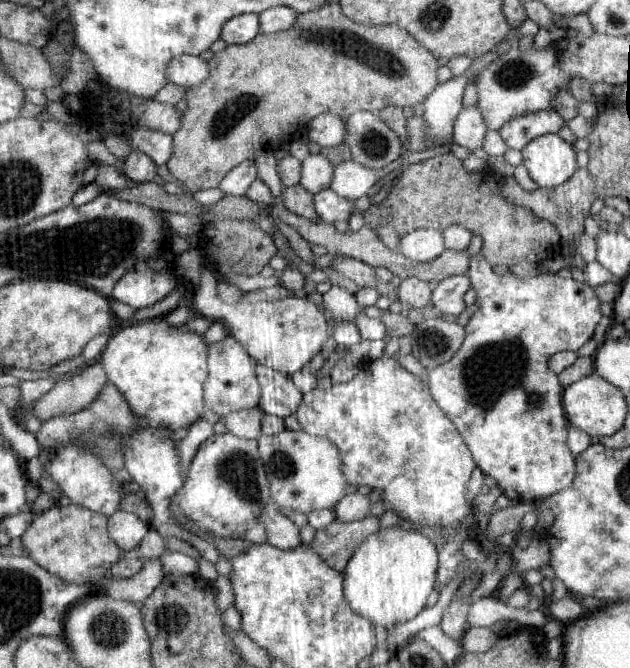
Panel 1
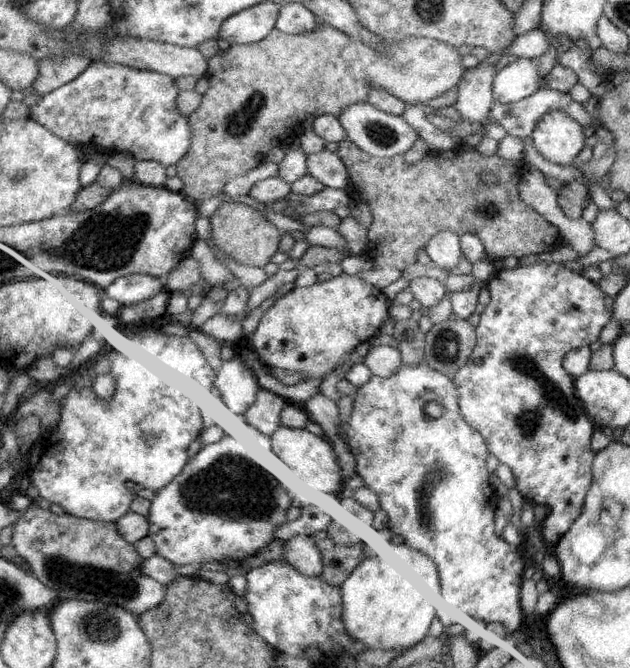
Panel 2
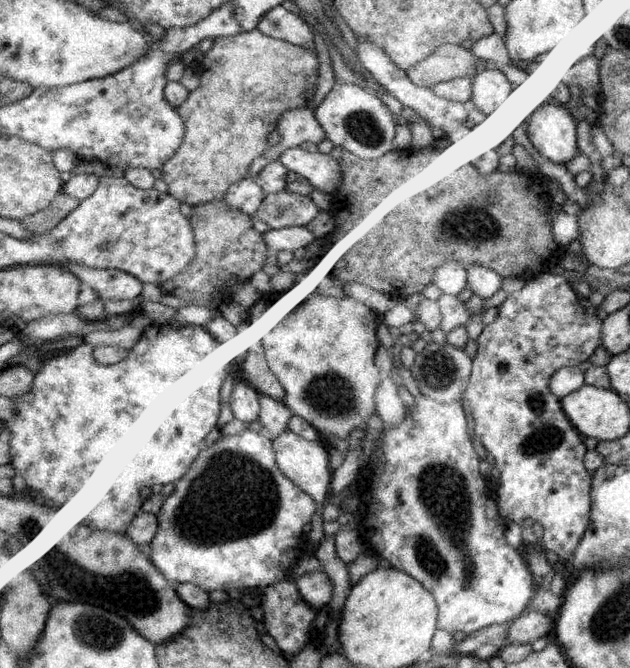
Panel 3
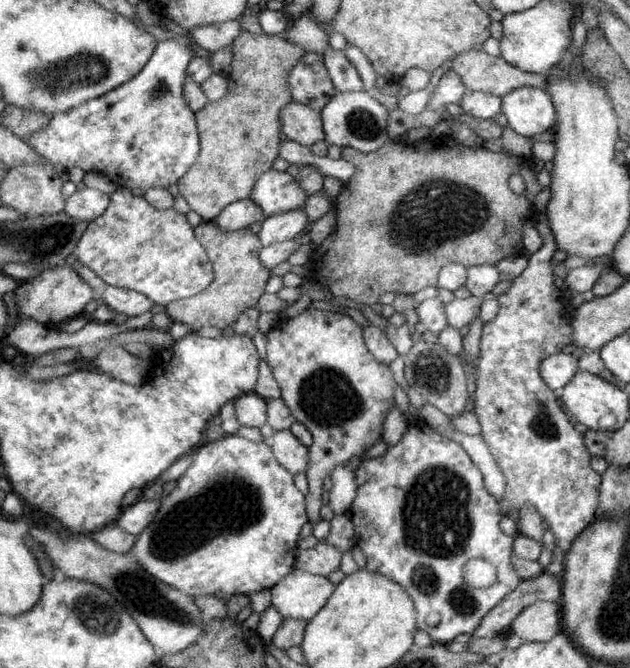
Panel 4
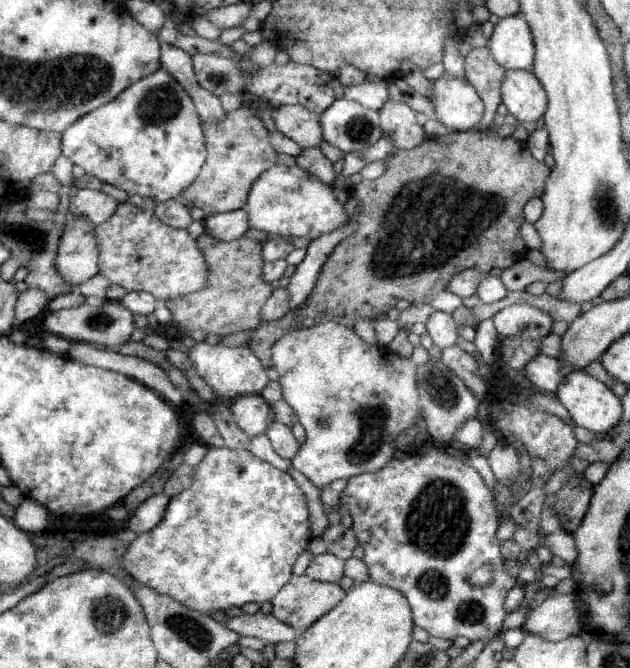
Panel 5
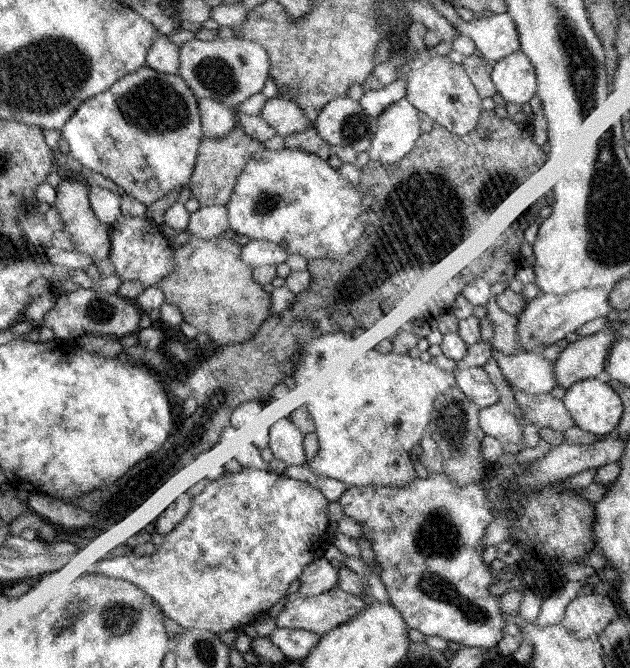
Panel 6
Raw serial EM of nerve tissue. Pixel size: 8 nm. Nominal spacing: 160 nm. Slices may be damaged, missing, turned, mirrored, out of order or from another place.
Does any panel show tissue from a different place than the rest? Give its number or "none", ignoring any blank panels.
none

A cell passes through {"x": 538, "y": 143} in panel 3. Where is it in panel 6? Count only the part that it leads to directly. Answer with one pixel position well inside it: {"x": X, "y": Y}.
{"x": 515, "y": 80}

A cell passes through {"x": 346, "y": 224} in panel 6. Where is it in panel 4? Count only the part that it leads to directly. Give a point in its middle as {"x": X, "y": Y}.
{"x": 277, "y": 192}

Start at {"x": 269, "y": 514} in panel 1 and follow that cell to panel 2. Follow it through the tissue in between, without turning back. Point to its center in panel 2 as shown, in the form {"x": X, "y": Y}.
{"x": 302, "y": 553}

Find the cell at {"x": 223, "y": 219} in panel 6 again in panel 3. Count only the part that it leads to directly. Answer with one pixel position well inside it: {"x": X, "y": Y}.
{"x": 246, "y": 198}

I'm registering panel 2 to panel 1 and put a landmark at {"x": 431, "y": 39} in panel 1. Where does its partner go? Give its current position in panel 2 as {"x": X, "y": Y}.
{"x": 437, "y": 38}

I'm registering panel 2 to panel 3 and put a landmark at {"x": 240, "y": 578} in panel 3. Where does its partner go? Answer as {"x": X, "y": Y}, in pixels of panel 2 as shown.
{"x": 234, "y": 569}

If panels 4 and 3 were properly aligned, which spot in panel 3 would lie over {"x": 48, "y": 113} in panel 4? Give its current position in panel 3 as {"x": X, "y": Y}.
{"x": 34, "y": 104}

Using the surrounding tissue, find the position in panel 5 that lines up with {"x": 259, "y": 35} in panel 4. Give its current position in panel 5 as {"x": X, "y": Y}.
{"x": 264, "y": 38}

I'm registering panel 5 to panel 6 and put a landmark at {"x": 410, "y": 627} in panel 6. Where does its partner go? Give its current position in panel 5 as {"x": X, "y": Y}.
{"x": 406, "y": 623}

